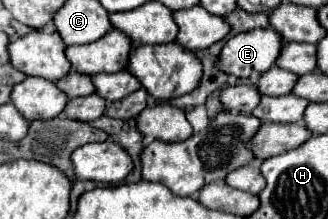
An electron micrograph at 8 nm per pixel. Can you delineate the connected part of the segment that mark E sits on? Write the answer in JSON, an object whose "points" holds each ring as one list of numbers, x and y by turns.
{"points":[[256,28,252,32,240,32,222,48,216,68,236,78,258,78,274,66,276,54,282,50,282,38,272,34,272,28]]}

